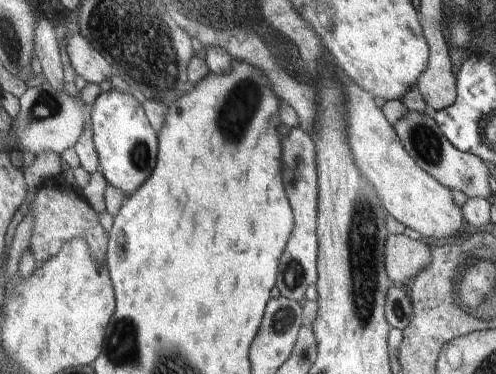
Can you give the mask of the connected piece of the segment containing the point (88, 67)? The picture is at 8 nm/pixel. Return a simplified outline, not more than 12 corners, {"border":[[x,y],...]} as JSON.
{"border":[[82,33],[67,36],[76,74],[102,84],[115,68]]}

